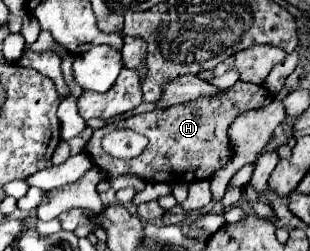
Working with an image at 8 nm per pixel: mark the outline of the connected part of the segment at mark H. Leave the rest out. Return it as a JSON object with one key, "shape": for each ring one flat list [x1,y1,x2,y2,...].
{"shape":[[236,82,232,88,224,92,224,96,218,98,198,98,190,100,186,104,176,104,174,108,164,108,166,112,160,114,160,108,154,108,144,114,130,116,126,120,120,120,114,124,114,128,130,128,138,134,144,134,148,138,146,150,132,158,132,160,114,160,102,150,102,136,110,132,110,128,98,128,94,130,92,138,84,146,88,156,92,158,92,164,98,166,106,178,112,176,124,176,134,174,146,182,194,182,194,180,206,180,212,178,217,170,230,160,230,144,226,138,226,130,232,124,232,120,238,116,238,112,262,108,272,102,272,94,264,86,248,84,248,82]]}

